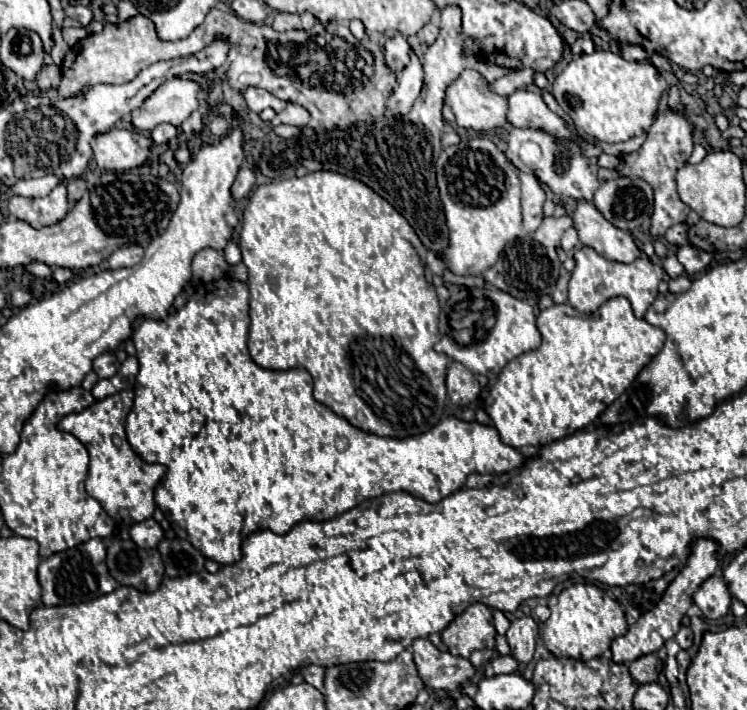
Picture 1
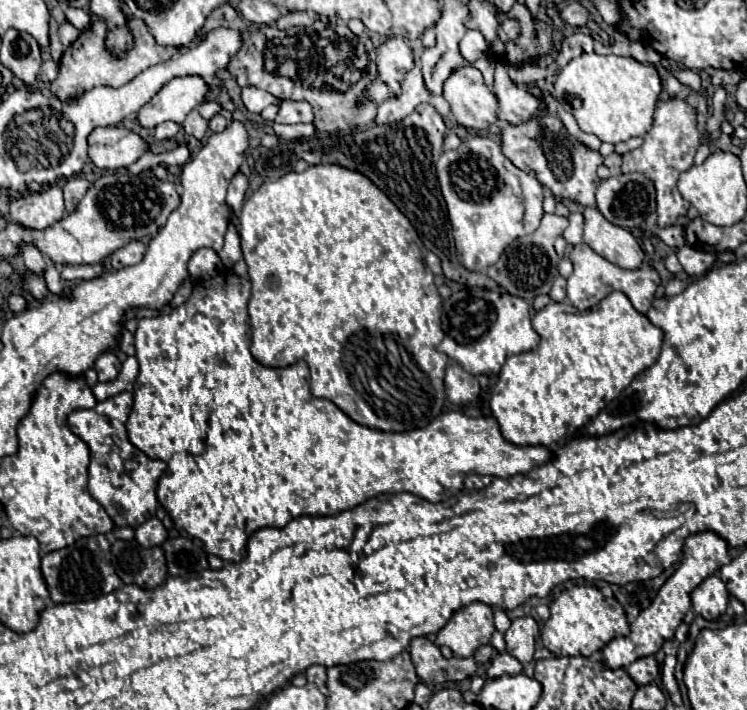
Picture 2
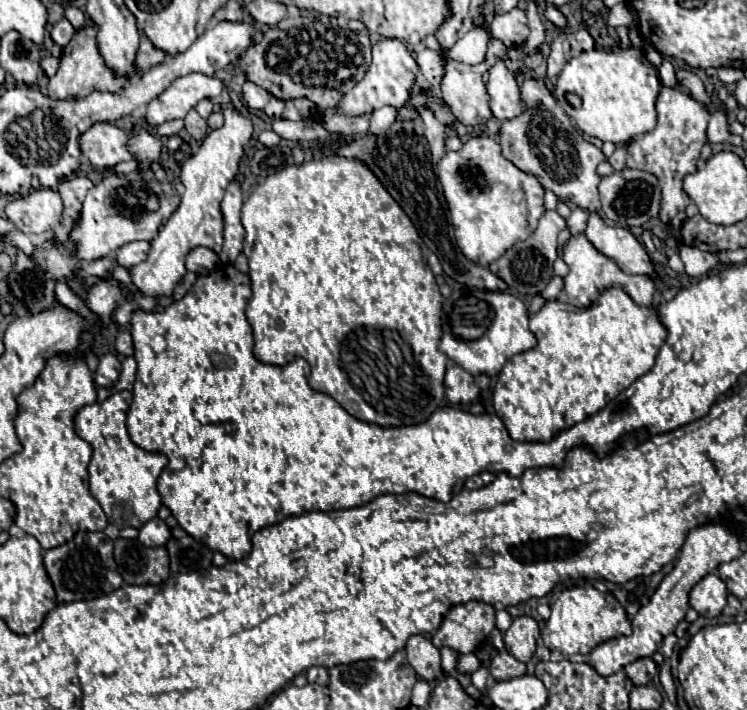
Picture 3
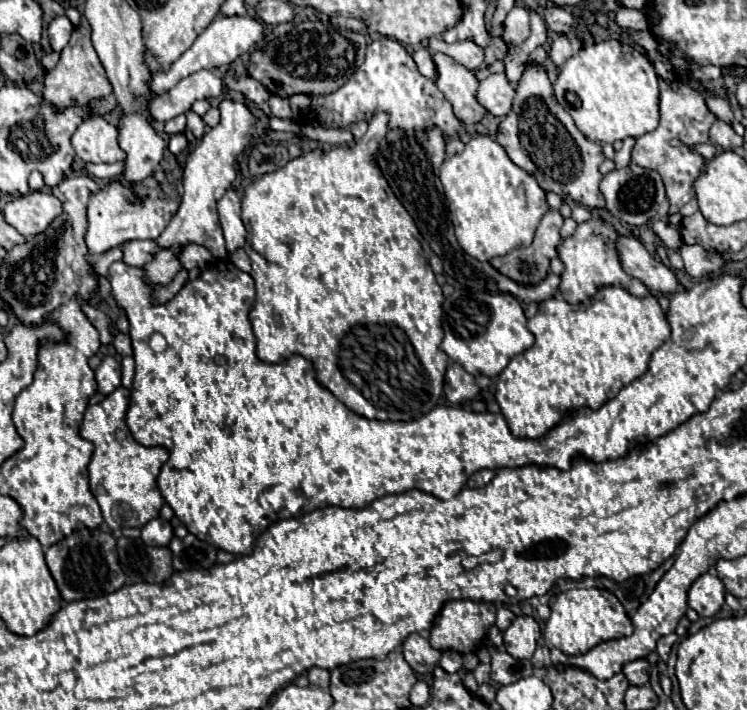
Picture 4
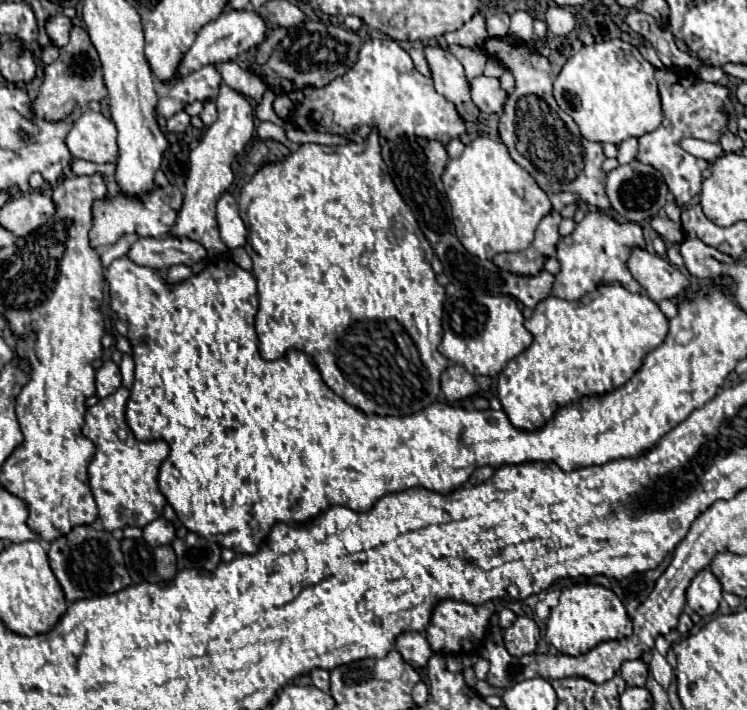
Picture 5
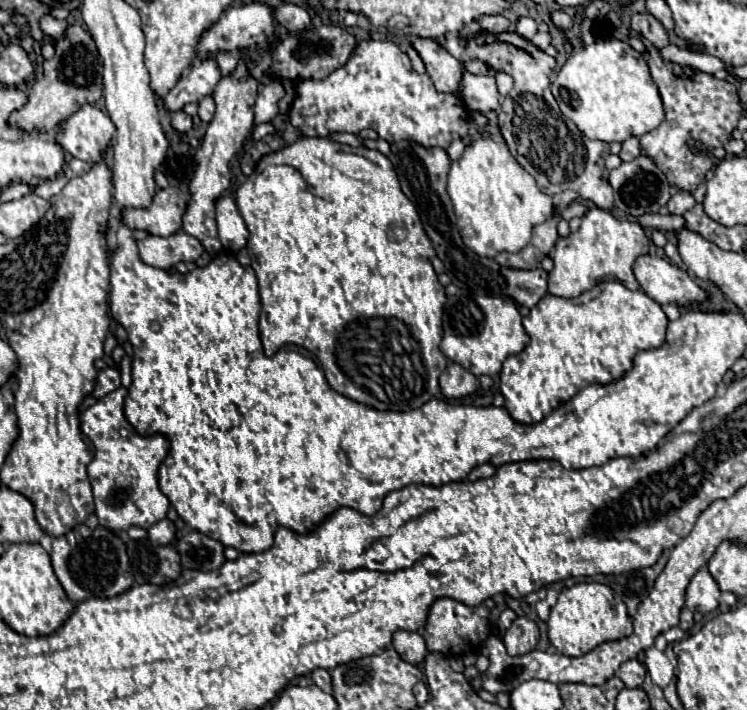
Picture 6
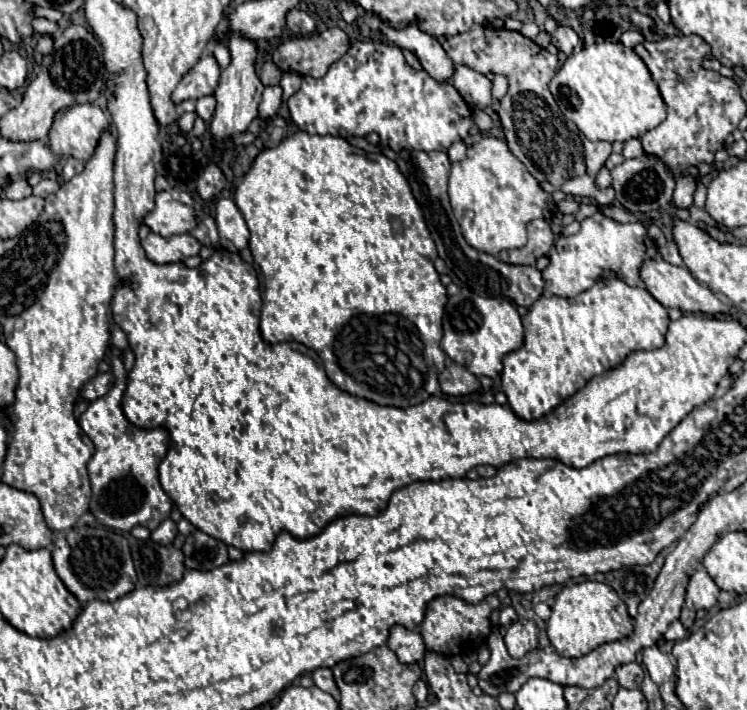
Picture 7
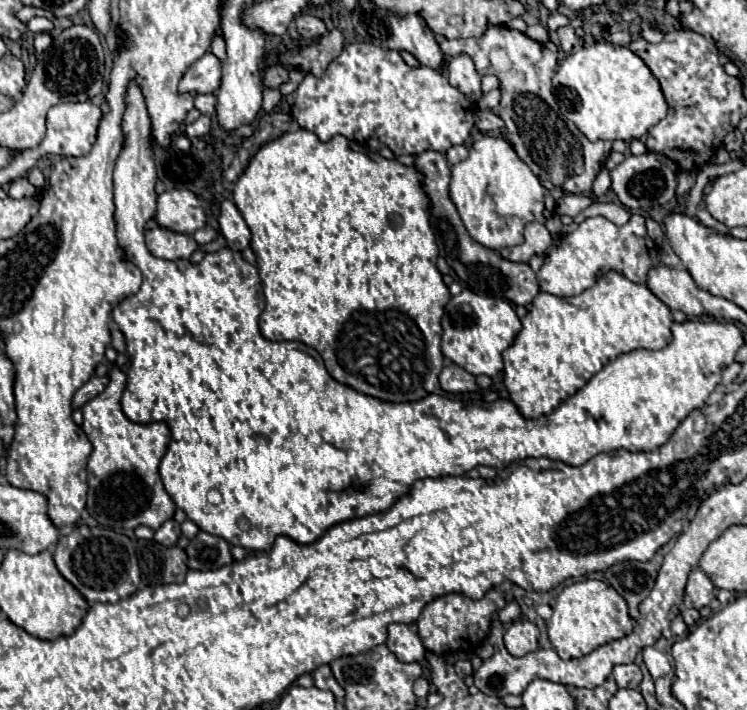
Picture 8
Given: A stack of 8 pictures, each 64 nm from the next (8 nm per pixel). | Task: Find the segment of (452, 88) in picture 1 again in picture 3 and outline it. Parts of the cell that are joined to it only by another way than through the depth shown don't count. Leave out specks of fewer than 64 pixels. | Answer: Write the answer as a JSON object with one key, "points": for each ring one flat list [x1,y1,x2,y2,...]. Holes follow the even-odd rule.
{"points":[[493,37,489,39,488,50,485,60,478,66,468,66,456,60,446,60,444,62,444,78,440,82,442,88,442,100,452,108,452,114,456,116,458,122,462,122,464,126,476,126,476,124,484,124,486,120,492,118,490,106,488,106,488,94,486,94,486,86,482,82,482,74,491,69,491,67,499,60,501,49,507,47]]}

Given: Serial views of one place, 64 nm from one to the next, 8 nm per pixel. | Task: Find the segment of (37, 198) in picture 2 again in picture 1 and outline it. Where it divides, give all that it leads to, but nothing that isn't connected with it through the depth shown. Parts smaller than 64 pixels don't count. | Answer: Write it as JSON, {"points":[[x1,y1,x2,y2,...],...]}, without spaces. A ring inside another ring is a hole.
{"points":[[56,186,44,198,12,196,8,202,8,212,12,218,24,220,32,228,44,228,44,226,58,224,68,212,66,186]]}

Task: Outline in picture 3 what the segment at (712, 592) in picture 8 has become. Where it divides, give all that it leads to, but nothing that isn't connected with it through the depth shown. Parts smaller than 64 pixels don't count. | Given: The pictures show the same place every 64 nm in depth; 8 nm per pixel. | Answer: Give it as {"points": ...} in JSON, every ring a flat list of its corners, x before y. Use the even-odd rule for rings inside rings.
{"points":[[708,574,704,576,690,592,690,606,706,618,716,618,724,606,726,606,726,584,716,576]]}

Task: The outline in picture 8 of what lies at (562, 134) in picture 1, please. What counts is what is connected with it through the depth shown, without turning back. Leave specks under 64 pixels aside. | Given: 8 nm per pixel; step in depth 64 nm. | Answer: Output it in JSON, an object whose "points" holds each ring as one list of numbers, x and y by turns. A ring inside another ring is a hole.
{"points":[[458,54,446,58,442,72,446,72,450,84,458,88,468,100,472,102,480,100,480,74,476,72,470,56]]}

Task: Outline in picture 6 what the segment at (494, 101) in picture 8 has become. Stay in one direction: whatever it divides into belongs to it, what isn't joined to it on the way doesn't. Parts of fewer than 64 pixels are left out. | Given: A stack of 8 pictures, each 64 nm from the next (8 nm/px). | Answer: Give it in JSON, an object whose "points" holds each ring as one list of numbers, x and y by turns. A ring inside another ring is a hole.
{"points":[[498,72,498,74,496,74,496,86,498,86,498,94,500,94,500,96,506,96,506,94,512,90,512,78,510,78,508,74]]}

